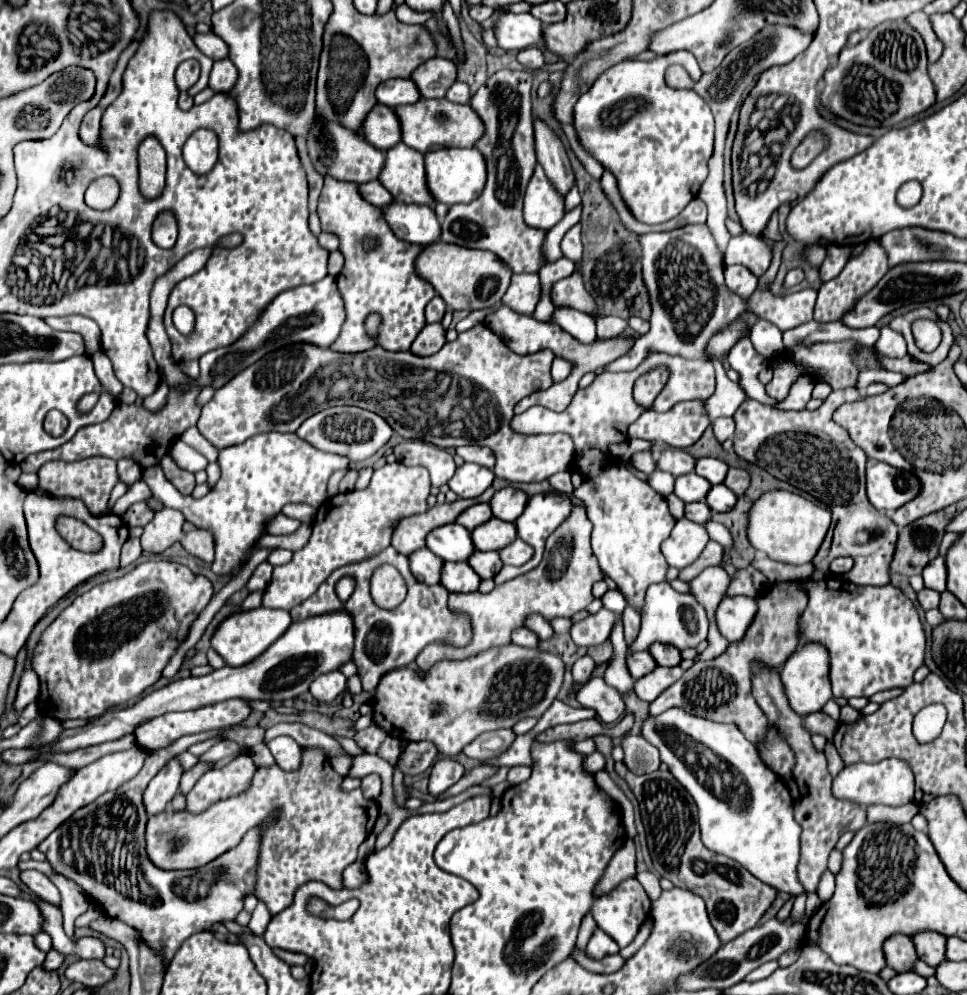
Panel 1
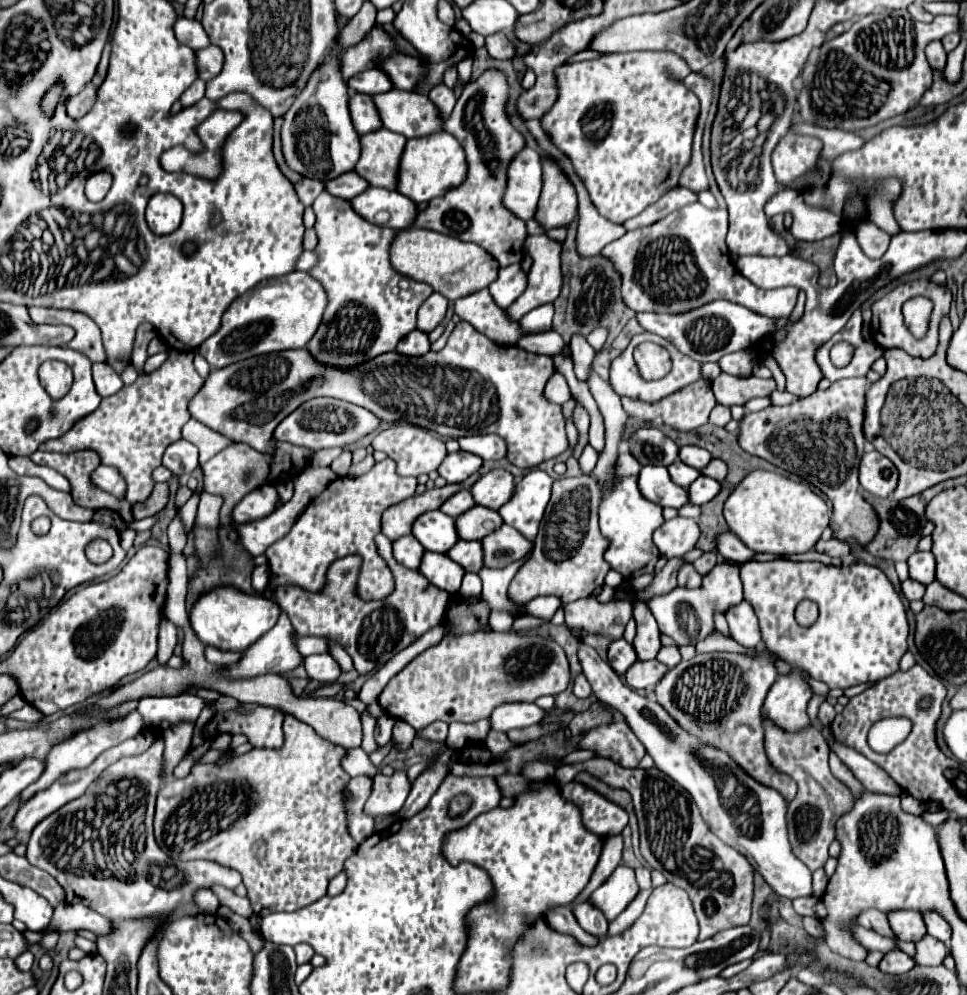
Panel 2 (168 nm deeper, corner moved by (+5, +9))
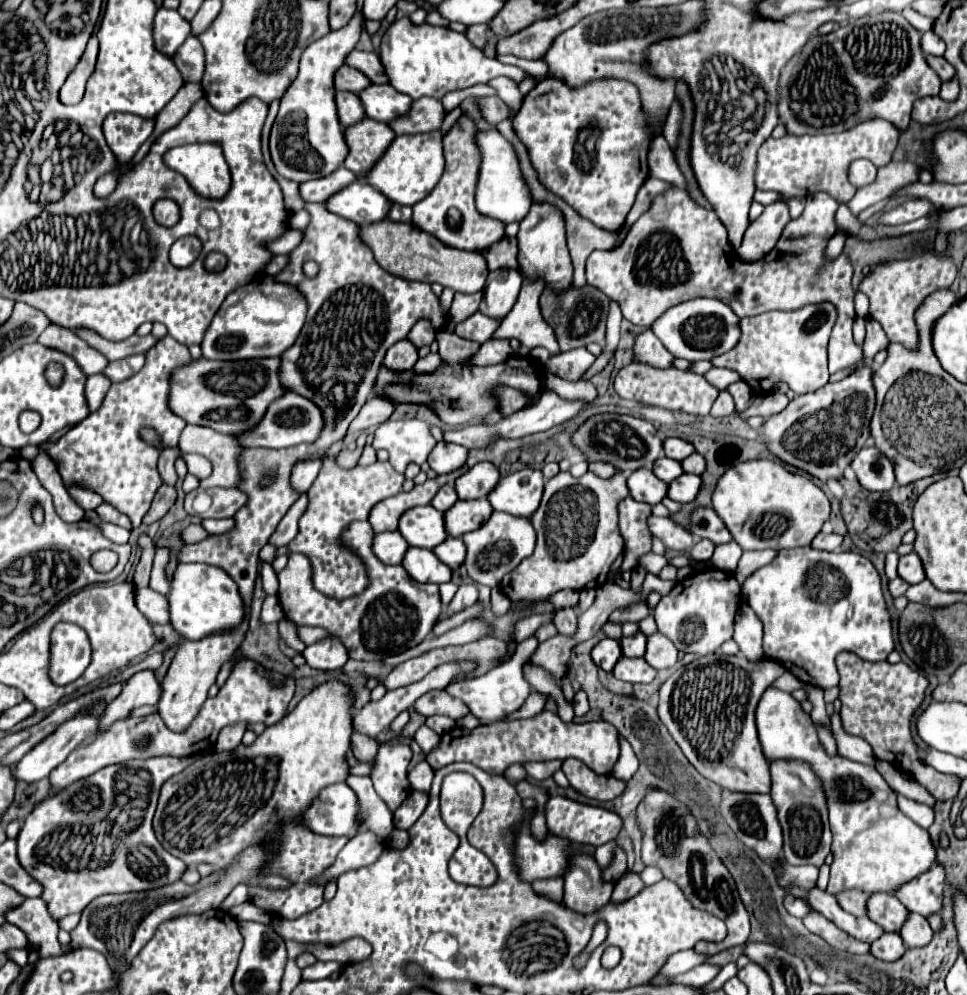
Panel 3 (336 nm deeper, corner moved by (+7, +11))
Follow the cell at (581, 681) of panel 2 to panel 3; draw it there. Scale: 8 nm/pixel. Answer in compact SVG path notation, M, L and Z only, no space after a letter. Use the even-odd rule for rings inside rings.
M577 691L575 693L575 699L573 699L573 709L575 709L575 715L585 715L589 711L589 703L587 703L587 695L583 691Z

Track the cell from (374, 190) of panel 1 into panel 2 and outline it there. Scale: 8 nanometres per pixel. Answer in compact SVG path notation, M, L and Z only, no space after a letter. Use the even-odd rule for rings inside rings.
M347 171L347 173L323 183L323 185L325 185L327 193L331 193L331 195L335 195L339 199L347 199L347 201L353 199L355 195L363 193L369 187L367 181L363 177L359 177L355 171Z

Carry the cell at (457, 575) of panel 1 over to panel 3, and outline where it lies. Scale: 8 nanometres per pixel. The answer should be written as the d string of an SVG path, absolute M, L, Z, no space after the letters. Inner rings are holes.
M409 547L403 559L403 567L419 583L441 585L441 583L451 581L451 575L453 575L453 571L447 565L443 565L443 561L439 561L439 557L429 549Z

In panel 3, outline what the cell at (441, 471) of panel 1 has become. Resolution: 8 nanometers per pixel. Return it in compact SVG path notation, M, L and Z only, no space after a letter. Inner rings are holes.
M389 419L377 427L373 439L375 449L389 451L389 463L397 473L405 473L409 463L423 465L435 443L429 425L419 419Z

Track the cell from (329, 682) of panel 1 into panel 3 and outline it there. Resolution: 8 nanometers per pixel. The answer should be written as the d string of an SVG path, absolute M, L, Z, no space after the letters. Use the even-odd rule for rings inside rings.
M329 637L329 639L323 639L315 645L309 645L303 651L303 657L305 657L307 665L315 671L341 669L349 659L347 649L341 645L341 641L337 637Z

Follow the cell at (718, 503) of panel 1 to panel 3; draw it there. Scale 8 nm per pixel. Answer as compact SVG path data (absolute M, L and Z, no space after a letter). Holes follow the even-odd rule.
M683 473L681 477L677 477L677 481L669 483L667 497L671 497L673 501L679 501L679 503L691 503L697 497L699 489L701 489L701 477Z

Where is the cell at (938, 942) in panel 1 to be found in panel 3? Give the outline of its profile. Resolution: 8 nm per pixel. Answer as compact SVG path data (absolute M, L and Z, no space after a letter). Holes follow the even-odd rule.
M887 893L871 895L867 903L867 913L869 919L881 925L887 933L899 933L901 925L905 925L905 921L909 919L909 911L905 909L905 905L901 905L895 895Z

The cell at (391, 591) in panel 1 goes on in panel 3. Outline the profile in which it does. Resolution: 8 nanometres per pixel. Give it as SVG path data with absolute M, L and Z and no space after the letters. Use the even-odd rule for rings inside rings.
M333 457L323 461L319 477L307 491L309 505L299 519L299 533L287 545L287 555L301 553L311 561L313 587L317 591L335 599L349 599L367 589L367 565L363 565L363 559L355 551L343 545L341 535L353 521L365 521L379 501L401 493L403 481L405 475L397 473L387 461L375 461L369 467L353 467L349 471L339 469Z

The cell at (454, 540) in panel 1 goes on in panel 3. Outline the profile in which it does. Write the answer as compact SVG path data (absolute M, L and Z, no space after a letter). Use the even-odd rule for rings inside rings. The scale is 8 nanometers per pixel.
M431 505L413 507L405 511L399 521L399 531L411 547L435 549L447 539L445 519Z

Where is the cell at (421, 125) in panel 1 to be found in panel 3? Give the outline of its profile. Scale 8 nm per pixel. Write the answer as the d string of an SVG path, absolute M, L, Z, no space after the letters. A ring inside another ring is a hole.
M369 85L363 93L359 93L359 97L365 107L365 115L383 123L393 121L397 115L401 117L401 113L407 113L413 103L409 95L395 91L391 85Z

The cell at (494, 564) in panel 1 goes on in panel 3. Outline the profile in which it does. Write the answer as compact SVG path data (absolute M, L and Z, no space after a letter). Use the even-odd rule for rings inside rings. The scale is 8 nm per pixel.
M447 537L447 541L443 541L441 545L437 545L437 549L433 549L433 553L445 565L449 565L453 571L459 569L465 563L465 543L463 543L463 539Z

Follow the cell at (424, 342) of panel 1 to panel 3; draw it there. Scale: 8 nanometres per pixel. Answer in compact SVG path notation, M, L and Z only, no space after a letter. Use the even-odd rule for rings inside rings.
M405 339L405 341L397 341L397 345L391 345L389 353L385 355L385 361L383 365L389 369L395 369L395 371L405 371L405 369L411 369L419 359L419 353L417 353L417 347Z

